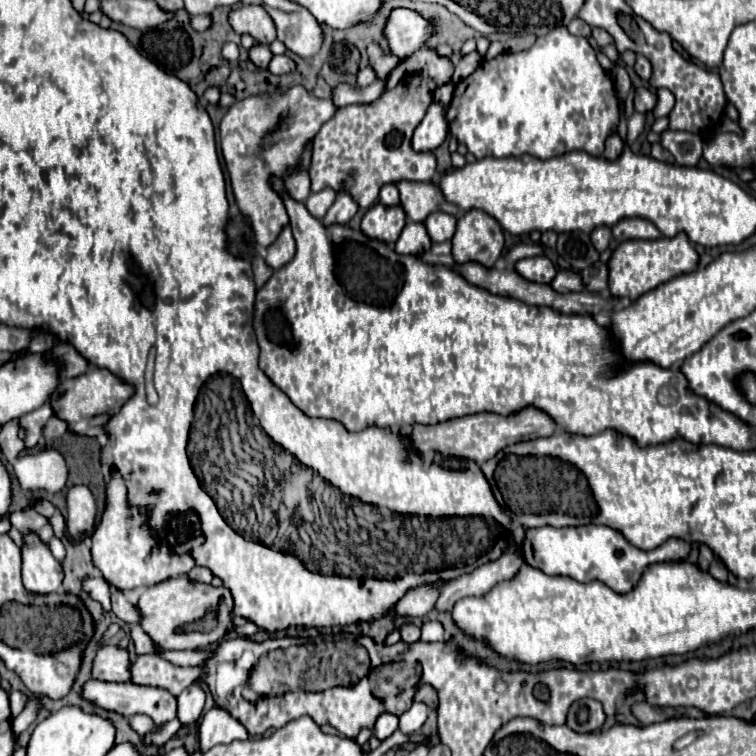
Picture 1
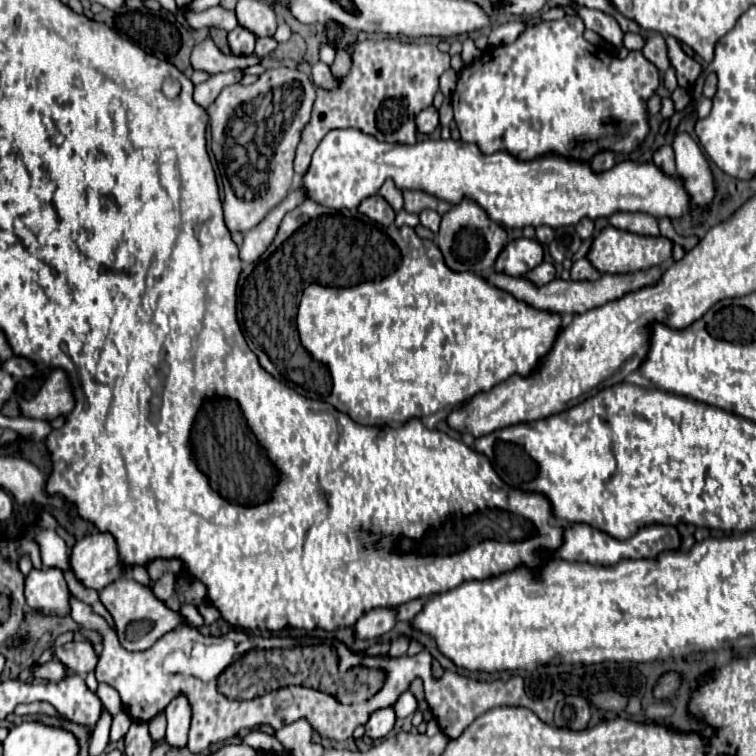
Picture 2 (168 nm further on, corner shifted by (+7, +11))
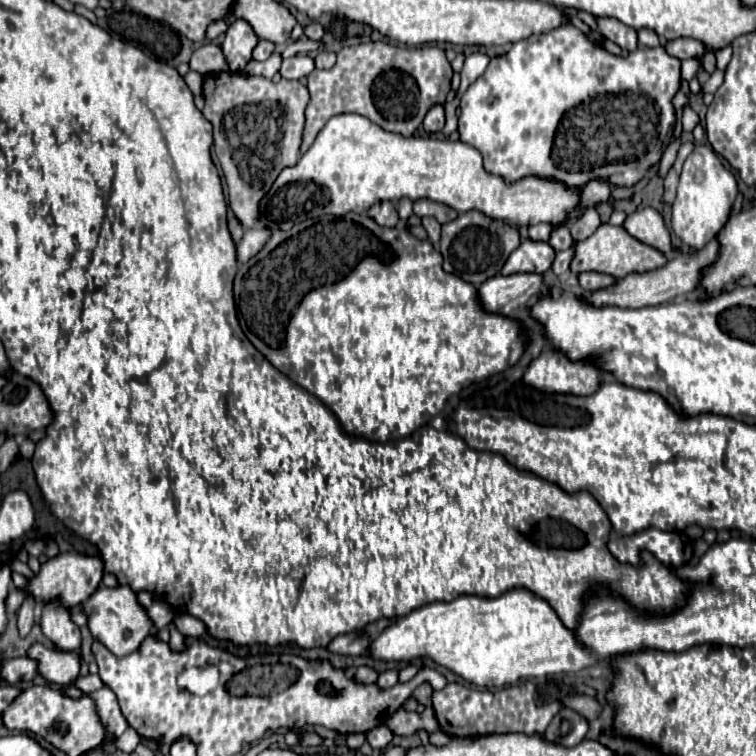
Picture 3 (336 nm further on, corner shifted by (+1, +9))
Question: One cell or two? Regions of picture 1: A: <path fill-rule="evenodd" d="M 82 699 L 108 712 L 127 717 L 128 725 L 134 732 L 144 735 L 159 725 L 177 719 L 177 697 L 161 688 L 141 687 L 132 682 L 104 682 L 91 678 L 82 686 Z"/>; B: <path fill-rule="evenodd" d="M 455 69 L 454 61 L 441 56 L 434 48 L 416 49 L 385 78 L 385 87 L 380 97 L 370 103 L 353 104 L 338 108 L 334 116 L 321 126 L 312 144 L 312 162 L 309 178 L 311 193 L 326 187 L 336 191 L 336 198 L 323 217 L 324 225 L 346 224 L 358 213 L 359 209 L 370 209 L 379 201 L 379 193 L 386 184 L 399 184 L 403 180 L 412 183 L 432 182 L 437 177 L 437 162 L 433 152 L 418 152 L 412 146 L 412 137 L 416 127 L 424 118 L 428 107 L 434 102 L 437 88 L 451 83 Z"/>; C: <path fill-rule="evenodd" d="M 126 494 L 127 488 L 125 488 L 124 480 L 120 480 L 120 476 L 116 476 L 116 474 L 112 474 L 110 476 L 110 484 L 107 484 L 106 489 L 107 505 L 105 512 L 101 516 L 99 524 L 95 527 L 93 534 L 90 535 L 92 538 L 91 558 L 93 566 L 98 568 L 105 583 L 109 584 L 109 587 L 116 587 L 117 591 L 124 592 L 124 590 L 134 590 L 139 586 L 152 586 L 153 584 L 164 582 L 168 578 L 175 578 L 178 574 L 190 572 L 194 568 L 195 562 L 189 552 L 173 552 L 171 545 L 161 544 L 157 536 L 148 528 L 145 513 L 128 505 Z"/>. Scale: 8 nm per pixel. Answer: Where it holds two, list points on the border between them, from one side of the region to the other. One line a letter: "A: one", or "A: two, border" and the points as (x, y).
A: two, border (127, 717), (134, 713), (145, 713), (157, 725)
B: two, border (336, 191), (342, 185), (344, 186), (353, 194), (361, 208)
C: one

